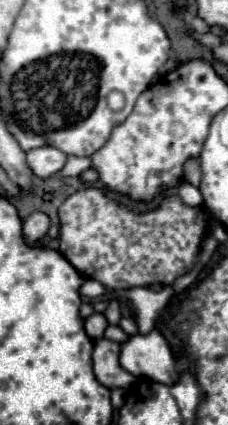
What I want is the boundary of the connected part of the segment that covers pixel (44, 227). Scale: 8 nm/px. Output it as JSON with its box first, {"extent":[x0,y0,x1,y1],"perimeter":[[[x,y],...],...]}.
{"extent":[22,212,50,242],"perimeter":[[[34,212],[22,224],[22,238],[26,242],[36,242],[48,232],[48,226],[50,226],[48,216],[42,214],[42,212]]]}

